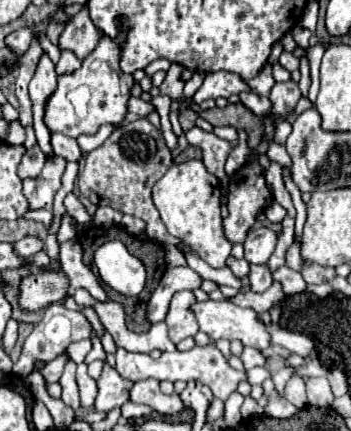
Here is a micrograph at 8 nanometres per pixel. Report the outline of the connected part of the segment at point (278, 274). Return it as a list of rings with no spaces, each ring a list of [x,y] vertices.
[[[283,265],[281,269],[277,269],[277,271],[273,273],[273,279],[283,285],[283,291],[285,291],[287,295],[297,295],[297,293],[307,291],[305,279],[303,279],[297,271],[293,271],[291,267],[287,267],[287,265]]]

